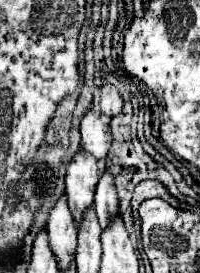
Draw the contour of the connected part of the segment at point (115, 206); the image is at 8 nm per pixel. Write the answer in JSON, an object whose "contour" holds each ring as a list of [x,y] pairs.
{"contour":[[[103,168],[103,172],[101,172],[93,206],[95,206],[95,210],[97,210],[101,228],[103,228],[103,224],[107,224],[107,220],[111,220],[111,216],[115,216],[115,212],[119,210],[119,200],[117,200],[117,190],[115,190],[115,184],[113,184],[113,174],[111,174],[107,168]]]}

